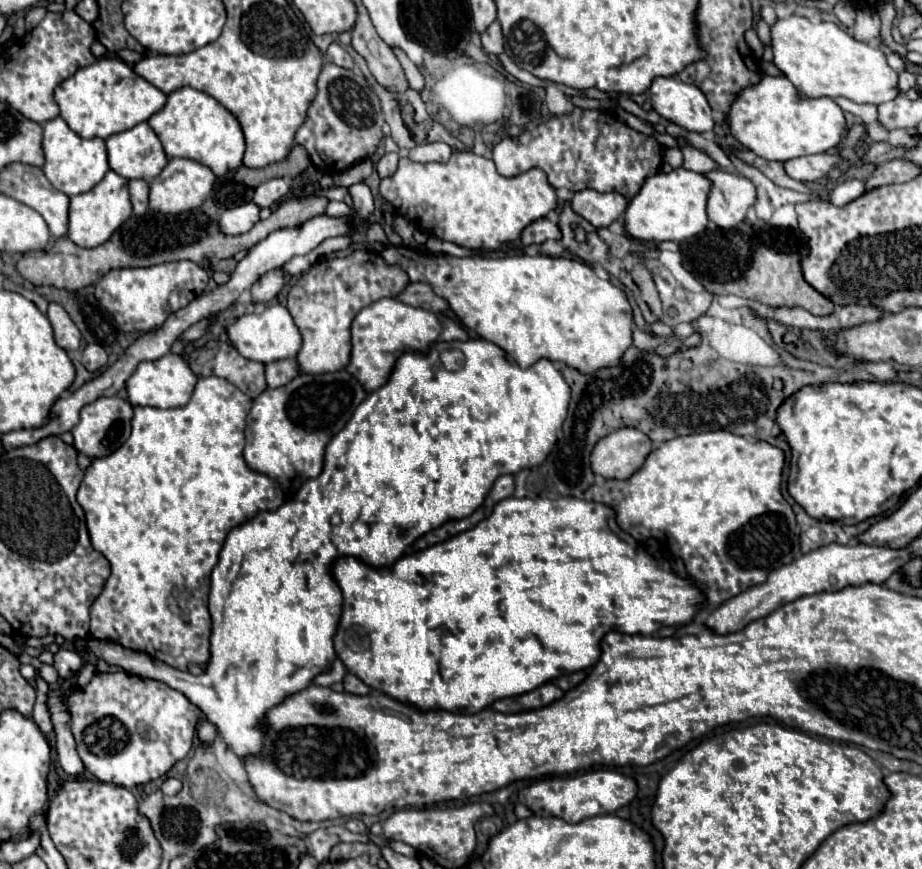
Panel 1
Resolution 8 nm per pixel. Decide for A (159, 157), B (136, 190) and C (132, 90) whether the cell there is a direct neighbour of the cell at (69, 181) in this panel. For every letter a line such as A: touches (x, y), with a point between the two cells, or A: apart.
A: touches (106, 154)
B: apart
C: touches (77, 132)

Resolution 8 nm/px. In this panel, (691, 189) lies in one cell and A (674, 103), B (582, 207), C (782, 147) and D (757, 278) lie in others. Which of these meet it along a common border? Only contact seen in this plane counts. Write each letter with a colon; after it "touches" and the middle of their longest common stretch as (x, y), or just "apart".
A: apart
B: touches (625, 210)
C: apart
D: touches (692, 235)

